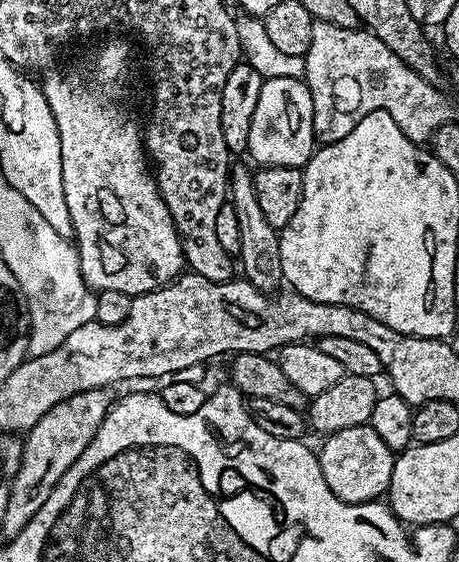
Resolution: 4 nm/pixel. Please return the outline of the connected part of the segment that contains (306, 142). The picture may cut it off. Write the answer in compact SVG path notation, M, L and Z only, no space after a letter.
M265 78L262 84L262 92L258 96L258 105L254 107L254 120L250 120L250 144L246 151L247 157L252 157L256 161L257 167L261 166L299 166L301 168L311 160L314 147L317 145L314 136L314 104L308 91L308 83L298 78Z

